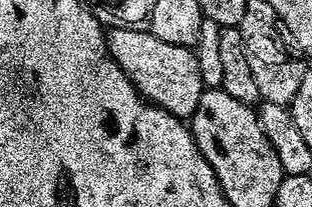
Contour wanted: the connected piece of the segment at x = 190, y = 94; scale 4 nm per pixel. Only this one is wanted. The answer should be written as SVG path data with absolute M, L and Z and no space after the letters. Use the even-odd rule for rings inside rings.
M133 25L112 28L107 38L114 61L121 66L123 73L127 73L129 80L149 102L170 111L182 121L192 117L199 105L199 97L207 90L194 48L171 45L155 37L152 31L138 29Z

